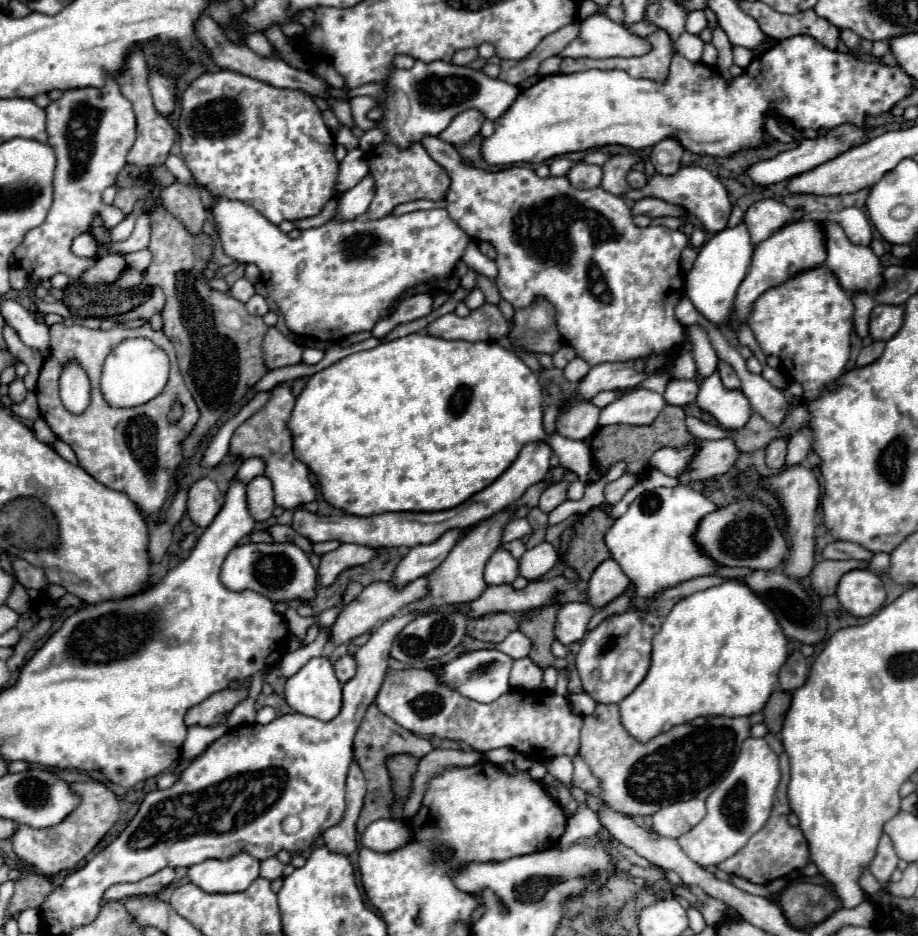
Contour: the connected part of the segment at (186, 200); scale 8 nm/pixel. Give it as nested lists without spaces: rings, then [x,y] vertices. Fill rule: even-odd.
[[[172,182],[168,188],[162,190],[162,200],[164,206],[178,216],[186,228],[194,234],[202,232],[202,224],[206,220],[206,208],[200,202],[200,188],[194,184],[182,184],[182,182]]]

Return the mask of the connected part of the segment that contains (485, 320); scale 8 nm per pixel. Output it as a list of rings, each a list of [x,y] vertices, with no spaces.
[[[482,304],[472,310],[470,316],[460,318],[454,312],[444,314],[442,318],[426,326],[428,334],[444,340],[468,340],[468,342],[494,342],[508,334],[508,322],[502,316],[500,308],[494,304]]]

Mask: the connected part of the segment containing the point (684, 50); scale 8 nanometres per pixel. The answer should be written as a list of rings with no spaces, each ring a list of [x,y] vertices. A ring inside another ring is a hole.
[[[684,32],[672,46],[674,46],[674,52],[682,54],[682,56],[688,58],[690,62],[694,62],[694,64],[700,62],[702,48],[704,48],[704,42],[700,40],[700,36],[694,36],[694,34]]]

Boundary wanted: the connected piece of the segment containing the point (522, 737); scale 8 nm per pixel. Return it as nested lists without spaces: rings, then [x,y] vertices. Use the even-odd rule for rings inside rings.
[[[388,670],[382,682],[382,688],[376,696],[376,706],[380,712],[390,716],[394,722],[398,722],[402,728],[420,734],[420,736],[438,736],[438,738],[450,738],[450,740],[462,740],[474,750],[488,752],[494,748],[510,746],[532,760],[538,760],[538,756],[558,756],[558,754],[568,754],[572,756],[574,762],[574,784],[580,786],[584,792],[592,792],[598,796],[598,780],[592,776],[590,768],[586,762],[578,756],[578,746],[580,746],[580,728],[582,728],[582,716],[574,714],[570,708],[570,702],[564,696],[558,694],[540,694],[534,696],[534,692],[528,694],[518,694],[518,692],[508,692],[500,696],[496,702],[490,704],[480,704],[476,700],[468,700],[466,696],[460,696],[456,690],[448,688],[446,684],[440,684],[436,676],[430,670]]]

